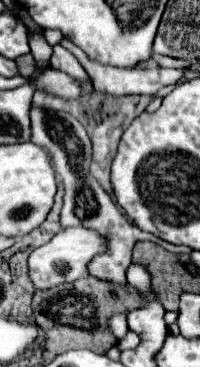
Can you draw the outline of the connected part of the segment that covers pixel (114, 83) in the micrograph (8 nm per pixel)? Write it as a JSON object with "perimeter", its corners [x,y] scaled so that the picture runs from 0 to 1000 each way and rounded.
{"perimeter":[[[310,109],[310,125],[350,136],[380,163],[410,174],[410,185],[440,196],[470,245],[550,256],[550,262],[650,262],[650,256],[740,256],[770,262],[840,229],[880,229],[920,191],[860,191],[810,185],[790,174],[750,174],[730,185],[570,185],[480,174],[470,163],[440,163],[400,131],[380,131],[350,109]]]}

